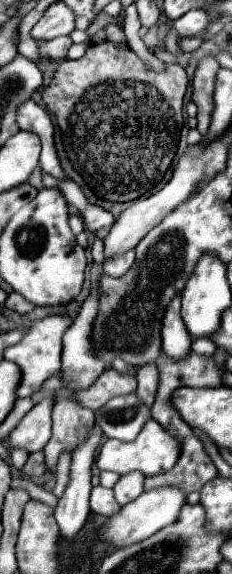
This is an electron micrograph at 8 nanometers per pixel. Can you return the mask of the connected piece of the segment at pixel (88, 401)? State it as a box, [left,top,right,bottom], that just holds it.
[76,369,138,411]

